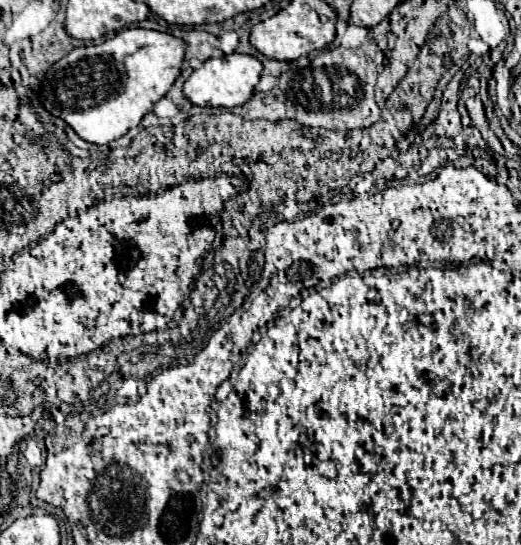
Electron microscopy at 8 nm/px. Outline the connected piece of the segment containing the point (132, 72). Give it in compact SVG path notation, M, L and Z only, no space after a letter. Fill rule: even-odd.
M121 29L115 37L107 39L103 45L77 47L61 61L57 61L45 75L39 101L43 107L67 121L81 139L97 145L105 145L109 141L121 139L131 127L137 127L141 119L151 113L153 105L167 95L175 79L181 75L181 65L185 59L185 41L173 37L171 33L149 31L149 29Z

